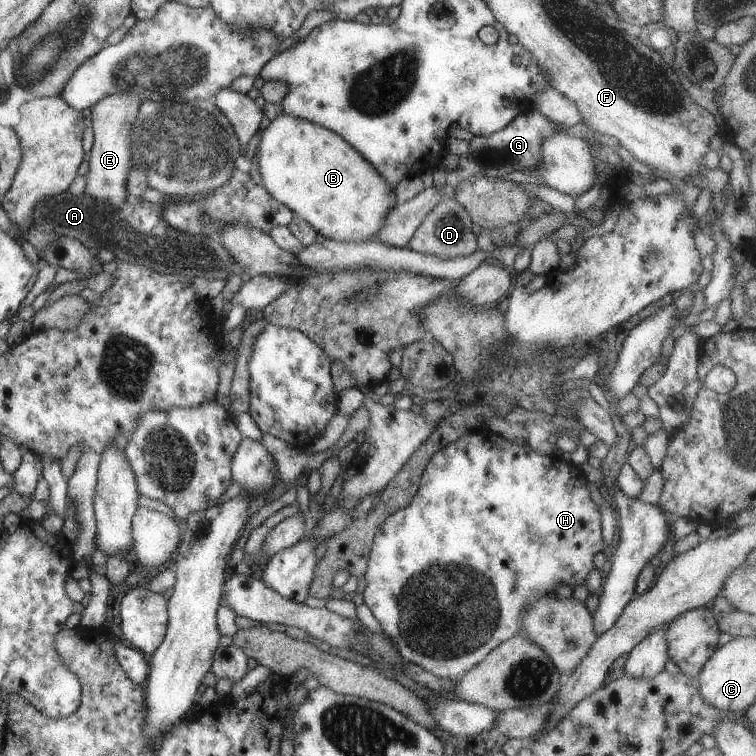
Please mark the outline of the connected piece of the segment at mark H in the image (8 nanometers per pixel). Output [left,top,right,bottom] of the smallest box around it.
[363,428,601,680]

